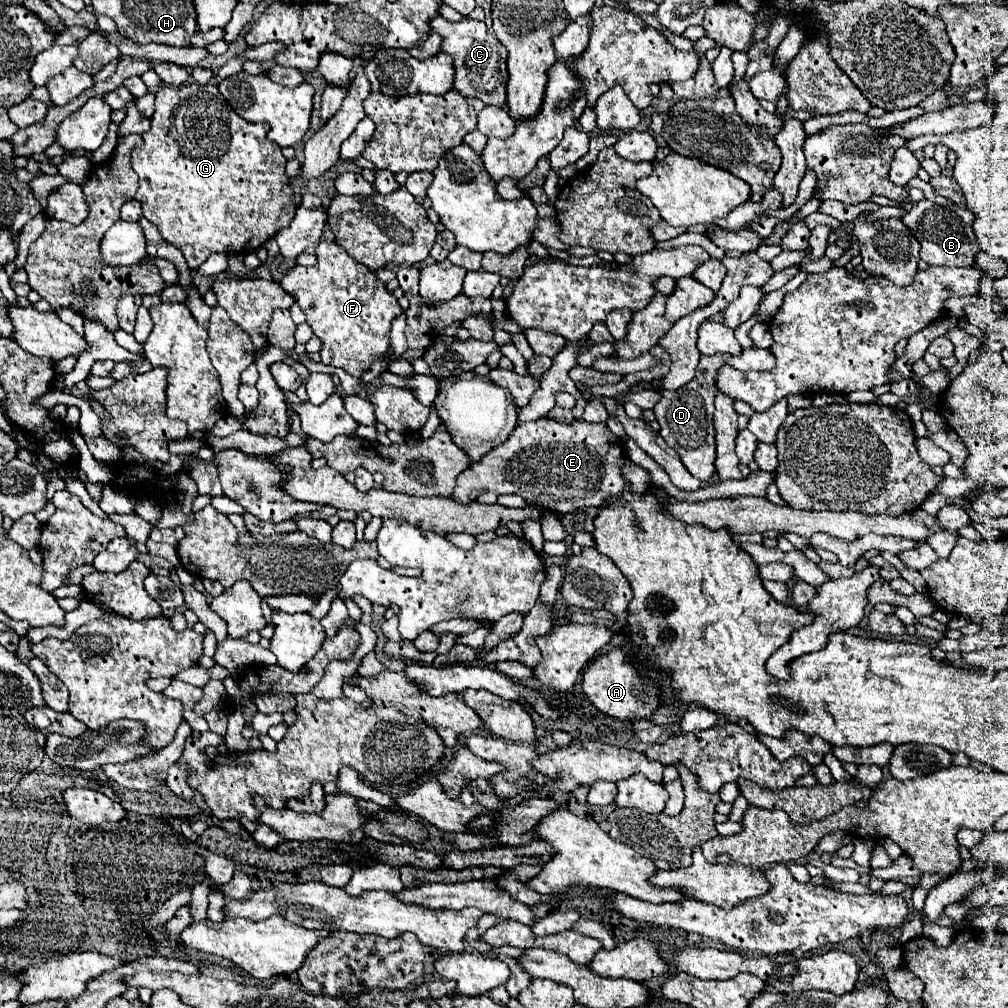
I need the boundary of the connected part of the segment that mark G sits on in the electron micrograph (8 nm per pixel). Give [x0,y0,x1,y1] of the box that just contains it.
[133,84,295,270]

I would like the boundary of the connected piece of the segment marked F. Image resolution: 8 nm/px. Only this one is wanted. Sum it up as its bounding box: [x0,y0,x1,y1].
[281,242,401,378]

